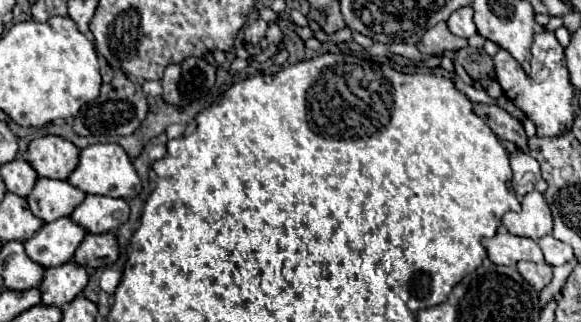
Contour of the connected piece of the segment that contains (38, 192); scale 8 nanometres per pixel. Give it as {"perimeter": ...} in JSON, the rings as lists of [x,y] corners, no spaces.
{"perimeter":[[[39,178],[27,196],[29,210],[33,216],[37,216],[43,222],[53,222],[65,216],[71,216],[71,212],[85,200],[85,194],[67,184],[65,180],[49,180]]]}

